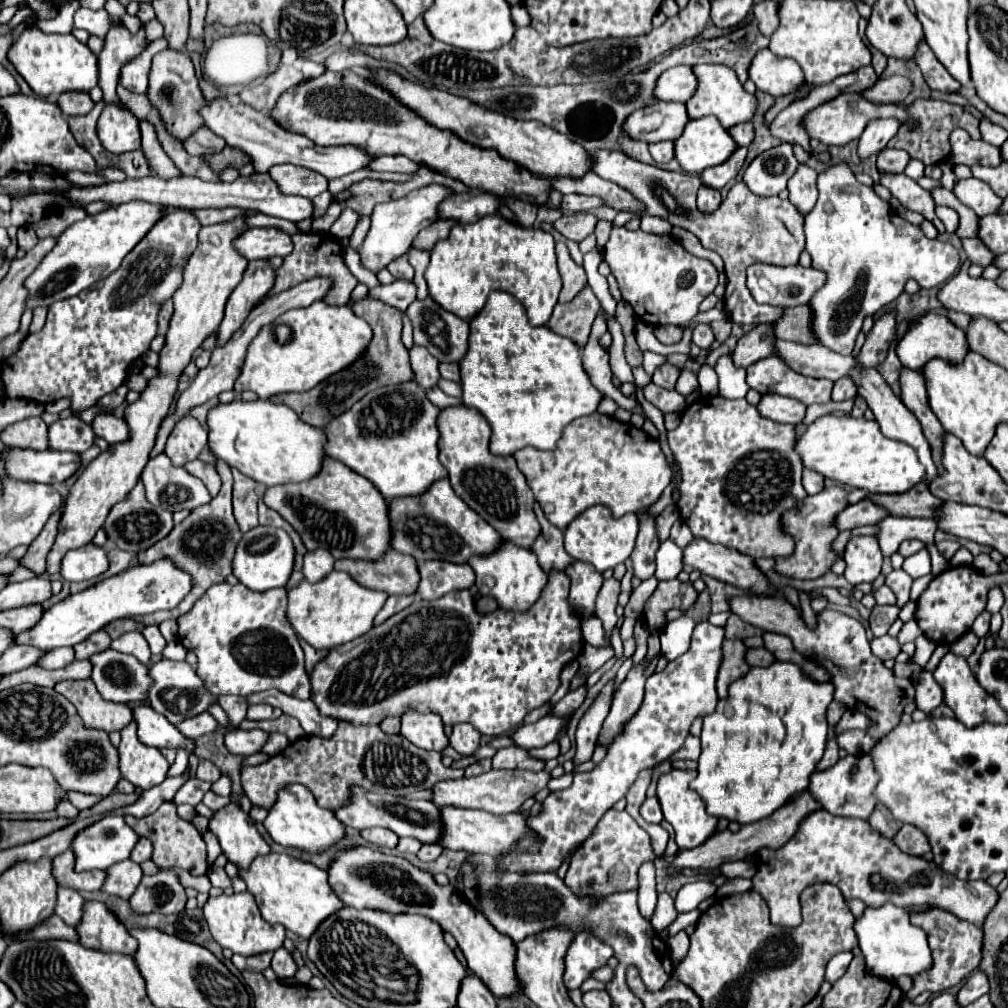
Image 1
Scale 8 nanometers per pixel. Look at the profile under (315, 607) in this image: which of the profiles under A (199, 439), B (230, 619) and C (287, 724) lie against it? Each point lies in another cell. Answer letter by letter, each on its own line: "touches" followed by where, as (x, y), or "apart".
A: apart
B: touches (289, 621)
C: apart

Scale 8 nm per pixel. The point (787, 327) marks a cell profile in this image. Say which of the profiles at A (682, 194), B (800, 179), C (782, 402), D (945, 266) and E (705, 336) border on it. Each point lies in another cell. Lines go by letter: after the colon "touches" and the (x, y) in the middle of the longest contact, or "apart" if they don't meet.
A: touches (781, 316)
B: apart
C: apart
D: touches (812, 323)
E: apart

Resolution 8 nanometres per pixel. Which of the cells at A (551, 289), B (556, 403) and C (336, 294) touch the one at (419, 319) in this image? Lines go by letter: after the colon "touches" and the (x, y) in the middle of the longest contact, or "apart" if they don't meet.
A: touches (446, 309)
B: touches (467, 342)
C: apart

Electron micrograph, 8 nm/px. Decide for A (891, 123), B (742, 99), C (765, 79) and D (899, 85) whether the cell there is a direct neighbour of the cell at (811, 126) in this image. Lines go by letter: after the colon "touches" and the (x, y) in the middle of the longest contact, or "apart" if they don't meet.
A: touches (878, 117)
B: apart
C: apart
D: touches (879, 103)

